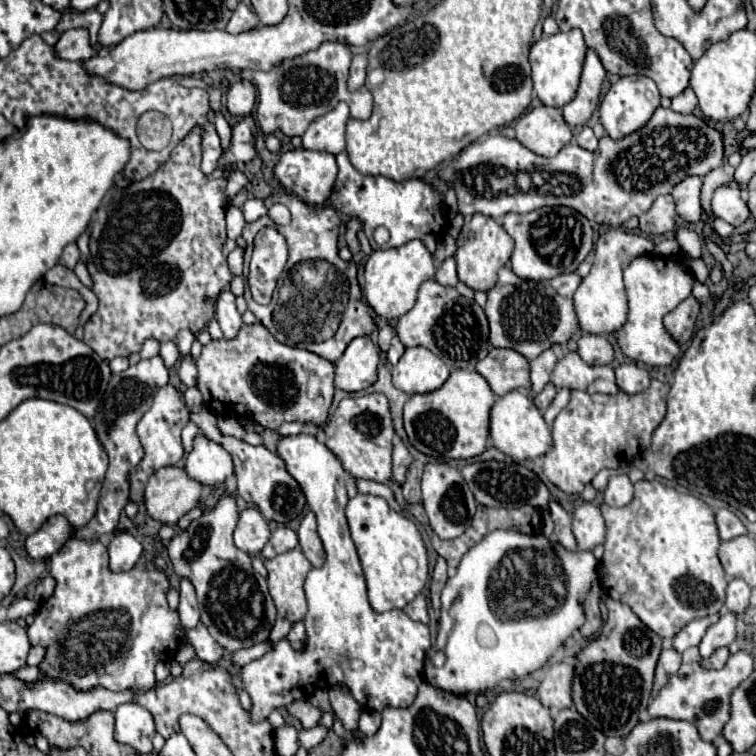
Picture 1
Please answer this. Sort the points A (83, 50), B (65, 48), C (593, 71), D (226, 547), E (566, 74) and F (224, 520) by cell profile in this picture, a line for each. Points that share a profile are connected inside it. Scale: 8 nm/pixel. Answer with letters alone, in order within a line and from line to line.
A B
C
D F
E

